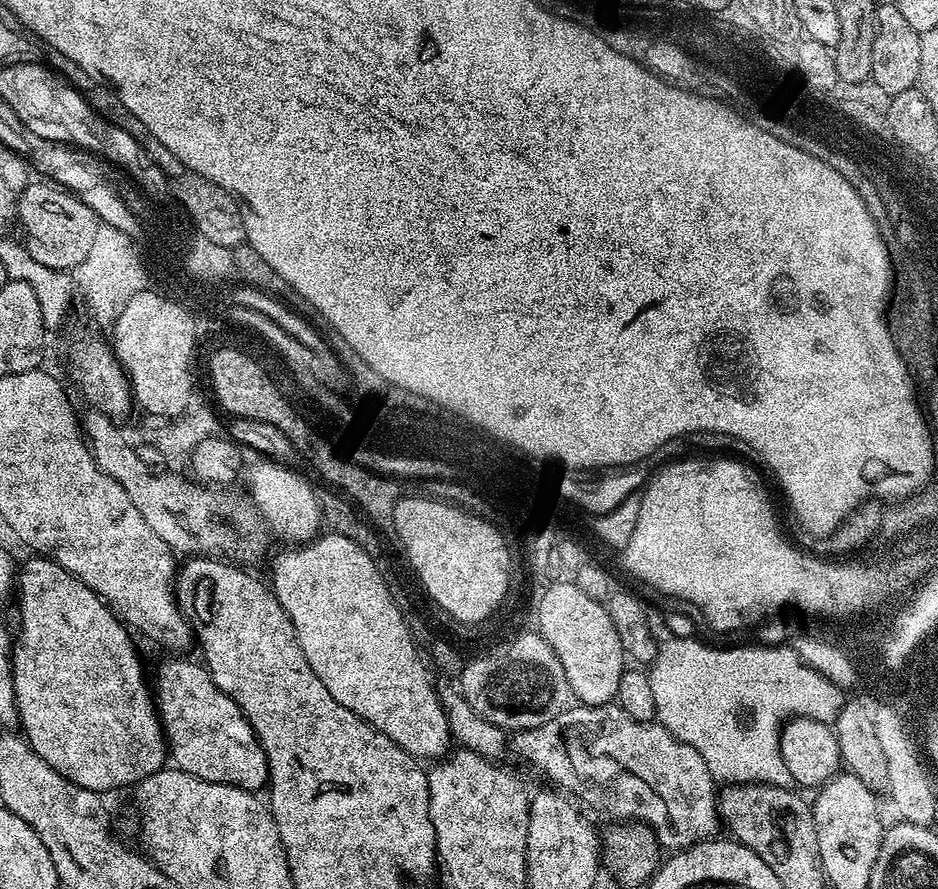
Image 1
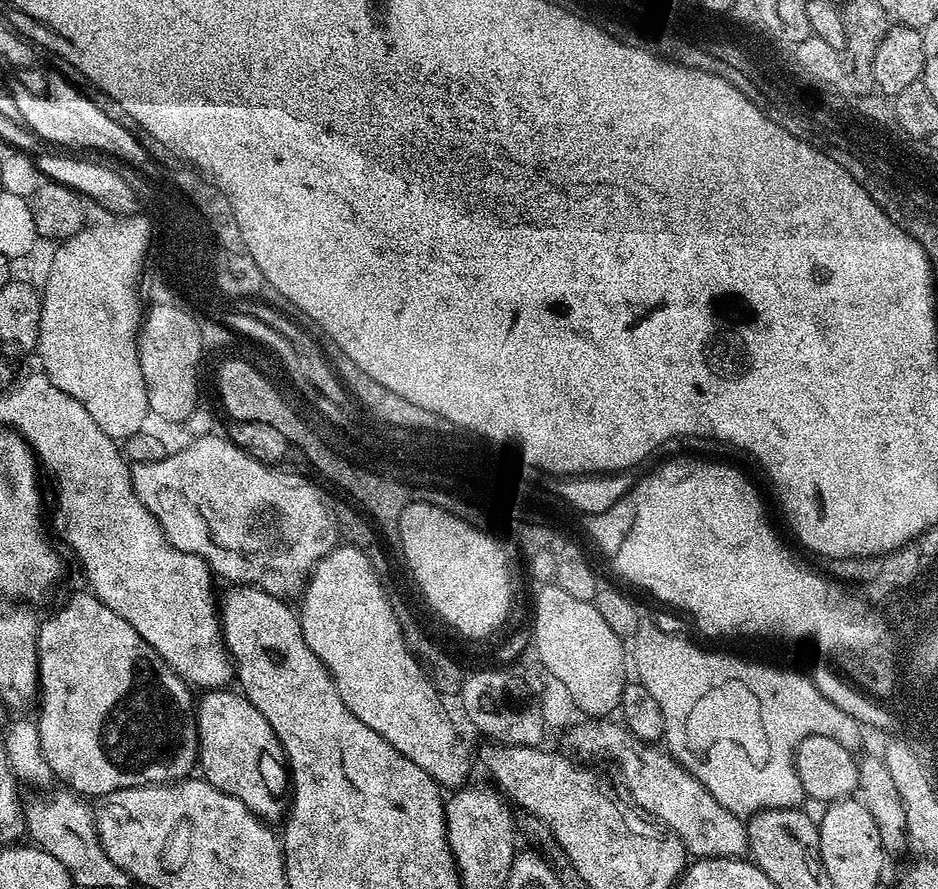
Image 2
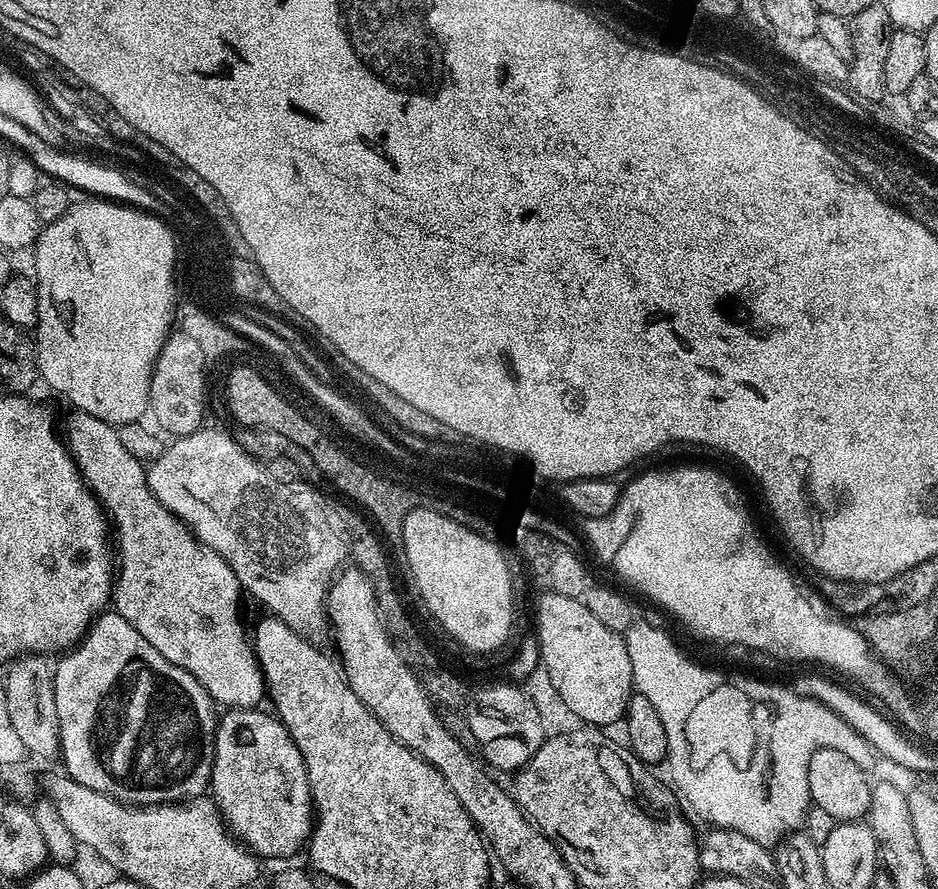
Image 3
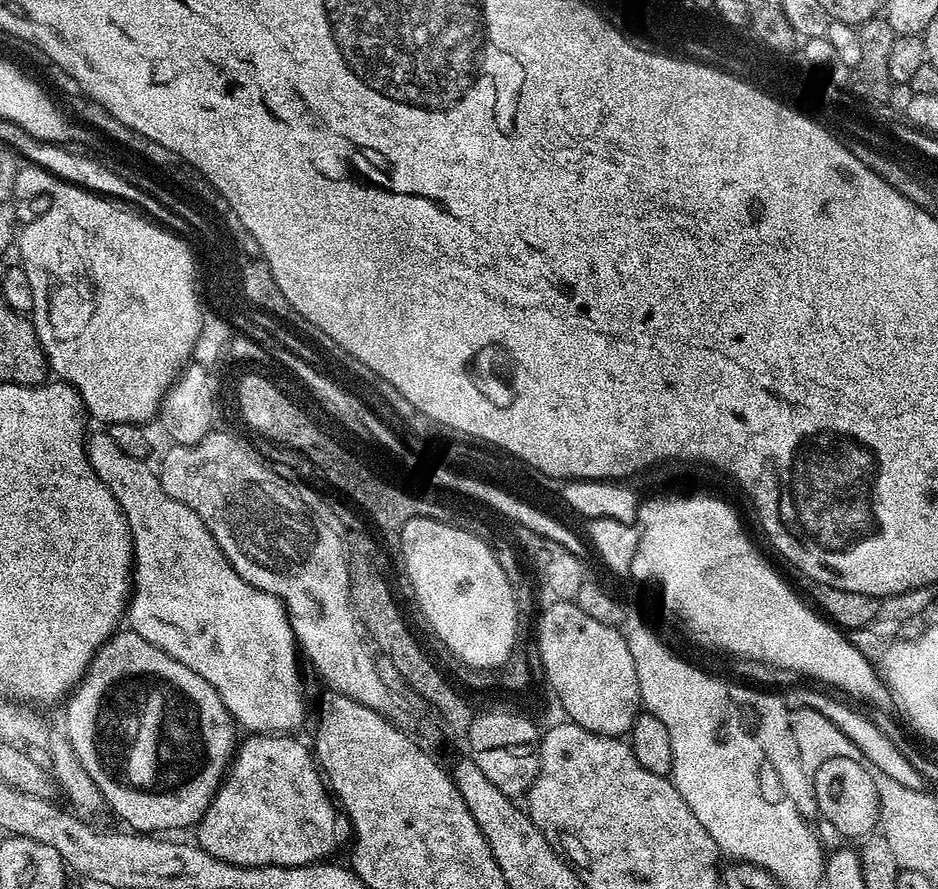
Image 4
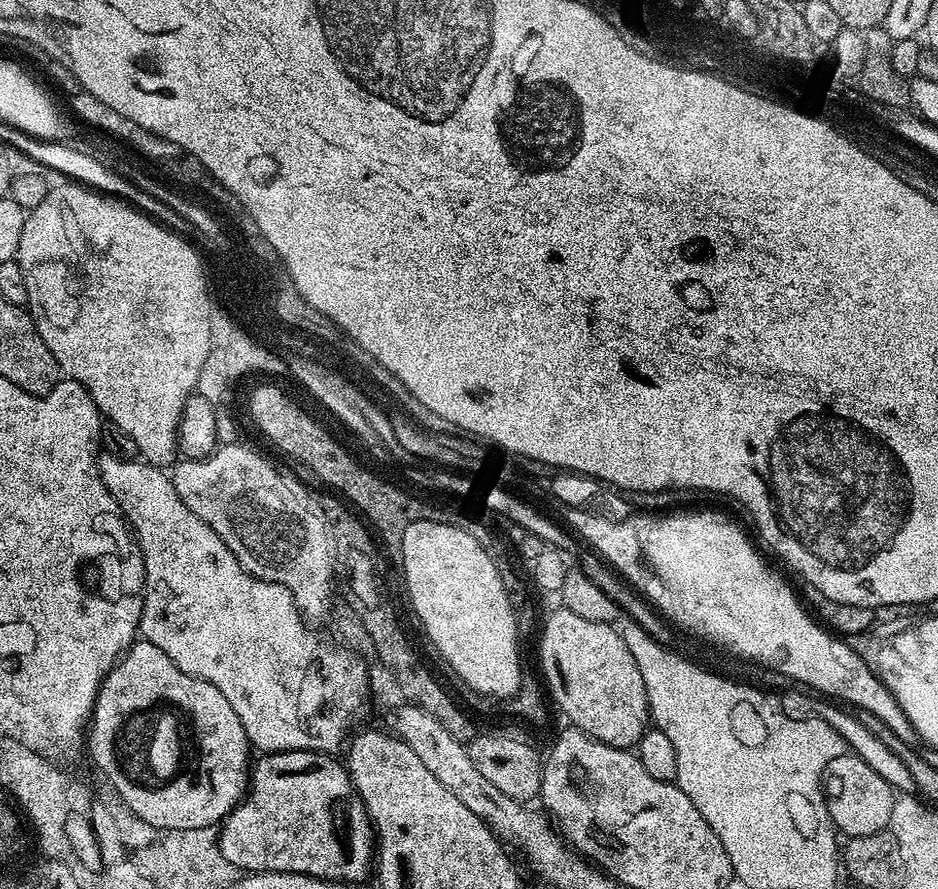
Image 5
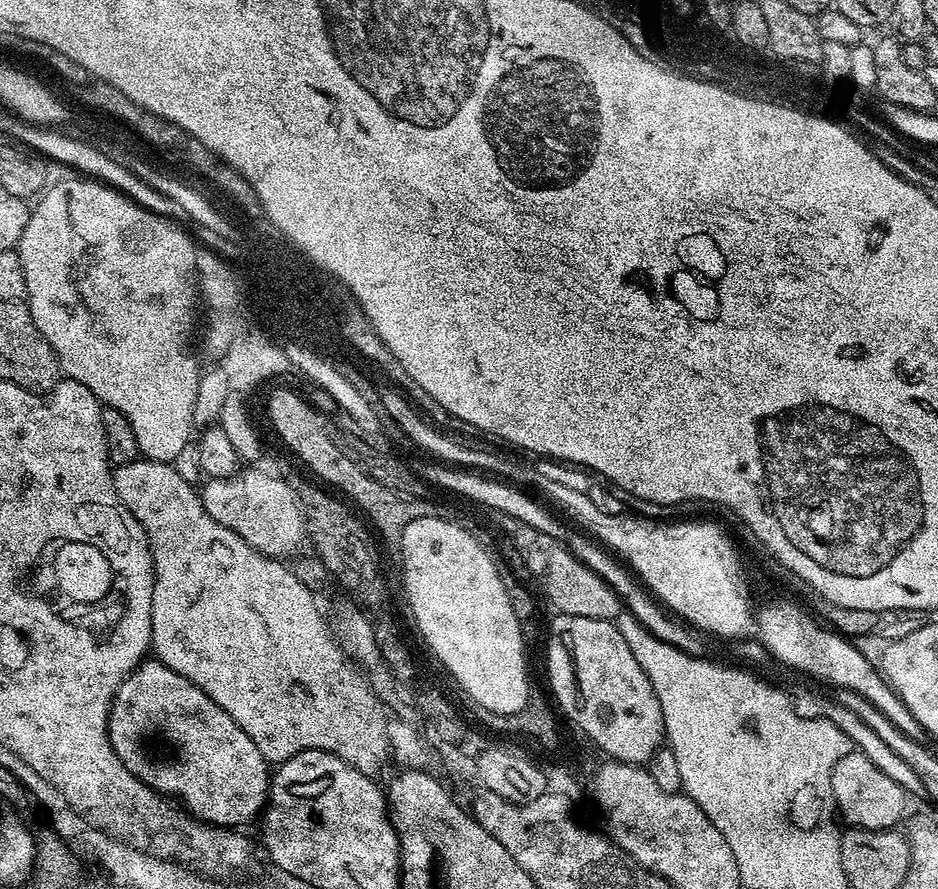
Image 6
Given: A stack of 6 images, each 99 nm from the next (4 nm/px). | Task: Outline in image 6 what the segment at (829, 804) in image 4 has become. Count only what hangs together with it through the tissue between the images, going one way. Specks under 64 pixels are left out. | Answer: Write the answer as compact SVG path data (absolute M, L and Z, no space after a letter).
M849 750L846 758L838 758L838 766L834 766L830 778L830 786L843 823L854 828L868 828L870 831L895 829L899 820L903 821L909 811L909 794L859 750Z

